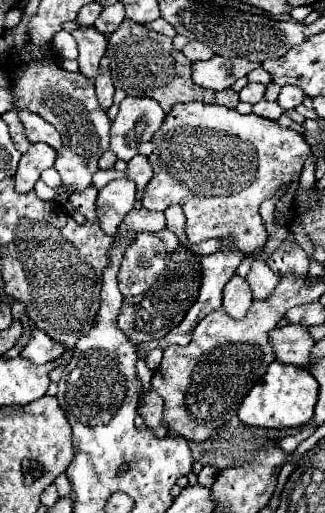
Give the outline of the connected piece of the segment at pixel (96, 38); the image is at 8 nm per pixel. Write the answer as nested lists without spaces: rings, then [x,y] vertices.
[[[73,21],[64,23],[62,27],[65,31],[69,31],[77,41],[79,73],[83,73],[91,83],[95,83],[95,79],[99,75],[99,59],[103,57],[103,53],[107,49],[105,37],[99,31],[95,31],[93,27],[81,29]]]

